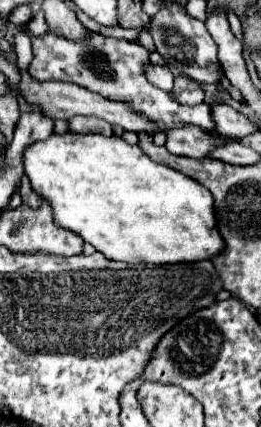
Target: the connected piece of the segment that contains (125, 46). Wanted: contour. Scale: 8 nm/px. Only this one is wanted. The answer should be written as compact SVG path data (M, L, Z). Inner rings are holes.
M91 32L89 42L71 42L63 40L55 34L43 34L41 38L33 40L33 60L27 68L31 78L37 78L37 82L71 82L77 86L83 86L91 92L97 92L109 100L123 100L133 104L139 112L149 116L153 122L159 122L161 126L179 126L179 124L197 124L203 130L209 128L209 132L215 132L213 120L209 118L209 106L201 104L195 108L181 106L175 102L167 92L151 86L143 74L143 66L149 62L149 52L129 40L119 40L111 36L101 36L97 32Z

